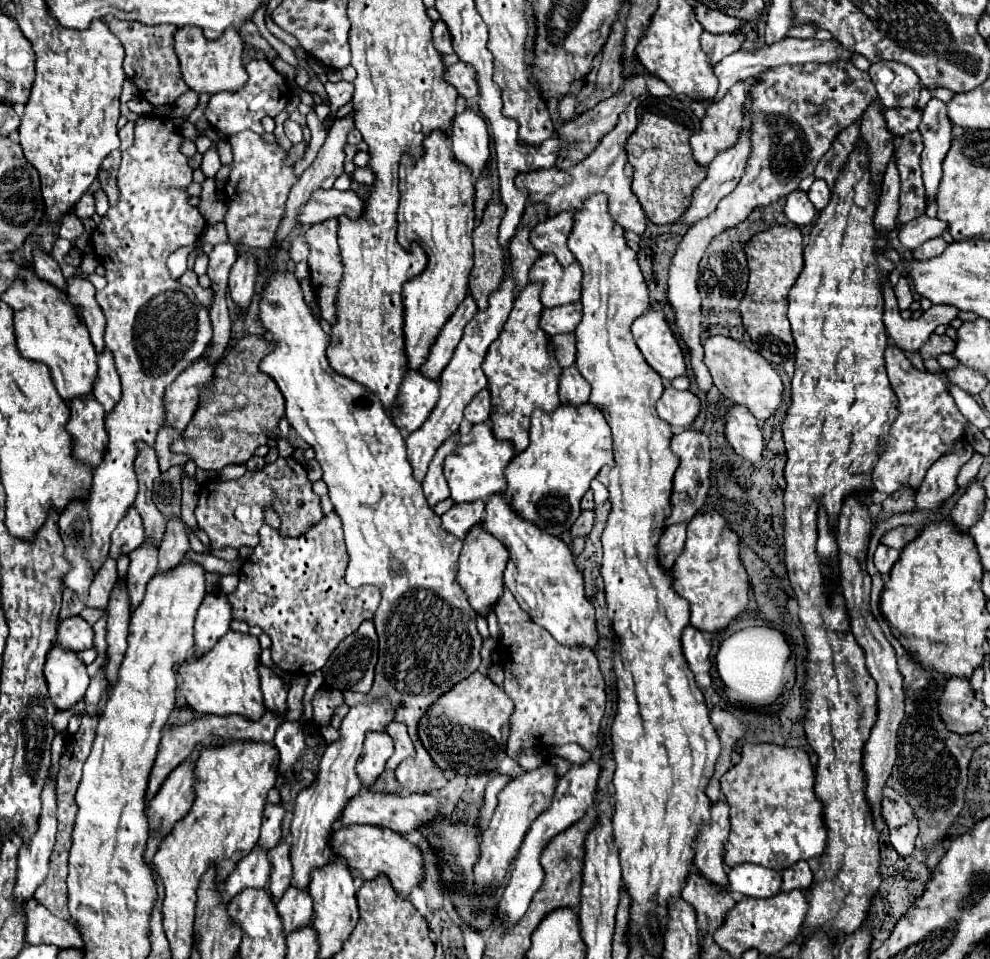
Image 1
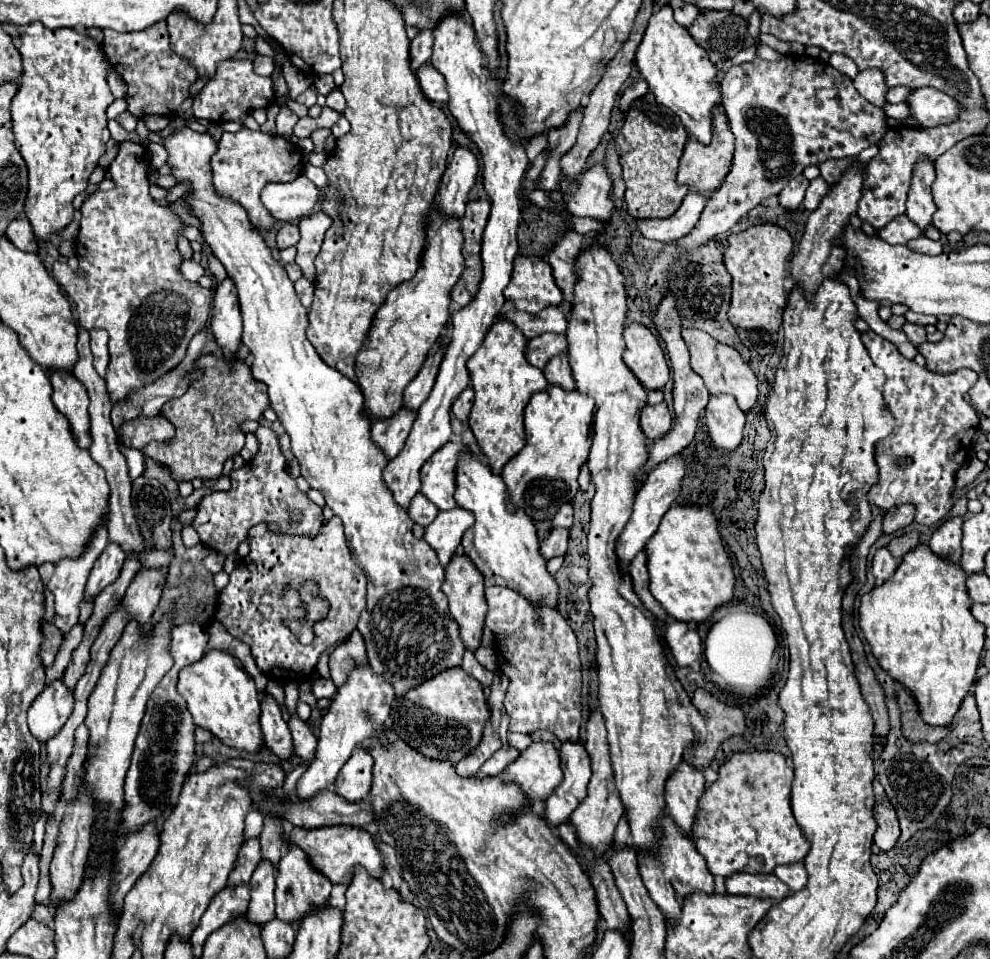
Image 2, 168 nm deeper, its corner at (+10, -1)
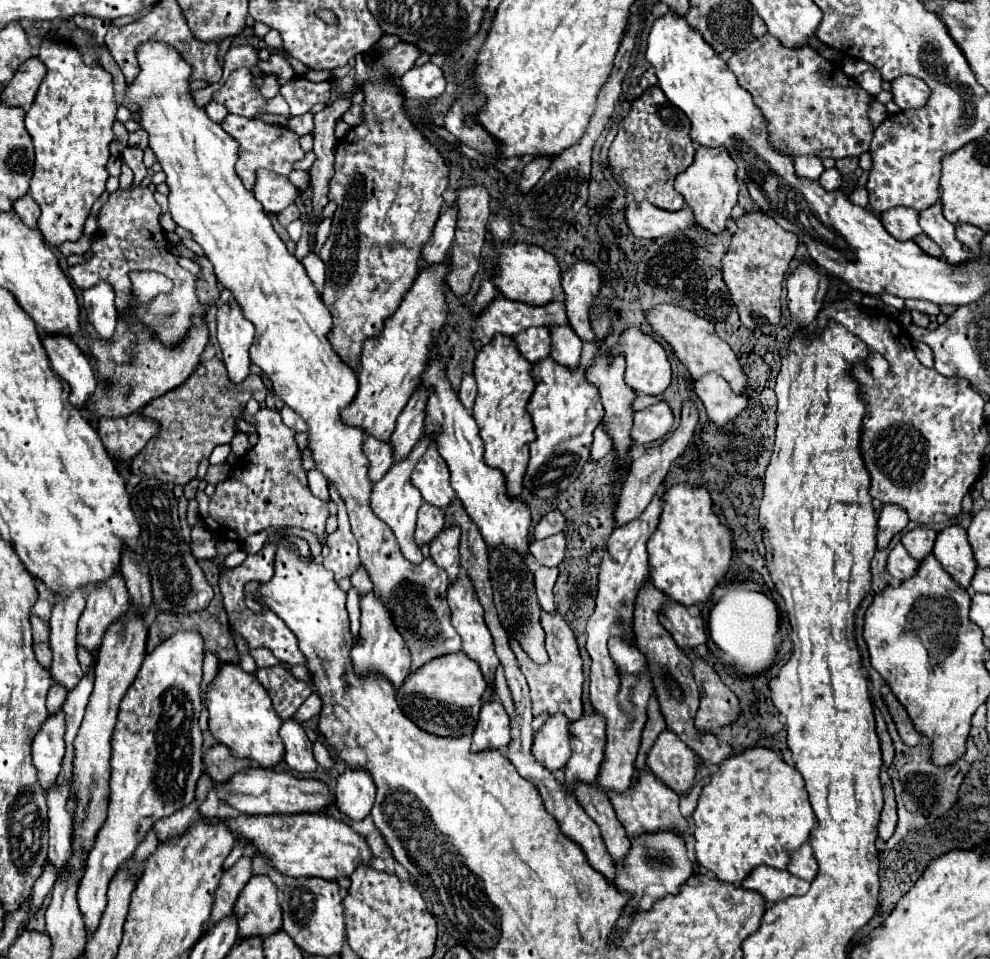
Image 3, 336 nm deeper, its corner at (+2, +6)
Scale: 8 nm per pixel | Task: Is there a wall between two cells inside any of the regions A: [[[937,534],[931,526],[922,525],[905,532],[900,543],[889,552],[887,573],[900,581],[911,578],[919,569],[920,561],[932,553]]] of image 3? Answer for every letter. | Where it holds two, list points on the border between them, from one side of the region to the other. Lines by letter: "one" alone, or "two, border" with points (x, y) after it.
A: two, border (899, 543), (912, 557), (919, 561)

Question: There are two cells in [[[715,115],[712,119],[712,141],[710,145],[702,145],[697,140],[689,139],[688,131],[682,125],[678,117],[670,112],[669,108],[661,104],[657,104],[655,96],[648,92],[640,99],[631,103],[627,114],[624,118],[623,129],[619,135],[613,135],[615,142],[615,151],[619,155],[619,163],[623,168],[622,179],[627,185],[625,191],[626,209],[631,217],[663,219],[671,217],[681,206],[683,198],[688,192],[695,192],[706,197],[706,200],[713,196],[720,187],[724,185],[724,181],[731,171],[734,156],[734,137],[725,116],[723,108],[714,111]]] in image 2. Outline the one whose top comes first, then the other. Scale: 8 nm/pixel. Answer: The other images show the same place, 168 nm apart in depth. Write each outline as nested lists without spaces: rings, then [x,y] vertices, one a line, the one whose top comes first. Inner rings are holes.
[[[651,92],[631,103],[621,125],[621,133],[613,138],[623,168],[622,179],[627,185],[624,196],[629,215],[635,219],[671,217],[690,192],[676,181],[681,156],[689,140],[687,129],[669,108],[657,104]]]
[[[720,107],[714,113],[710,145],[702,145],[697,140],[689,139],[685,144],[676,178],[678,185],[686,186],[686,188],[690,189],[690,192],[706,197],[706,200],[710,199],[713,193],[724,185],[724,181],[729,171],[731,171],[734,156],[734,137],[731,134],[725,111]]]

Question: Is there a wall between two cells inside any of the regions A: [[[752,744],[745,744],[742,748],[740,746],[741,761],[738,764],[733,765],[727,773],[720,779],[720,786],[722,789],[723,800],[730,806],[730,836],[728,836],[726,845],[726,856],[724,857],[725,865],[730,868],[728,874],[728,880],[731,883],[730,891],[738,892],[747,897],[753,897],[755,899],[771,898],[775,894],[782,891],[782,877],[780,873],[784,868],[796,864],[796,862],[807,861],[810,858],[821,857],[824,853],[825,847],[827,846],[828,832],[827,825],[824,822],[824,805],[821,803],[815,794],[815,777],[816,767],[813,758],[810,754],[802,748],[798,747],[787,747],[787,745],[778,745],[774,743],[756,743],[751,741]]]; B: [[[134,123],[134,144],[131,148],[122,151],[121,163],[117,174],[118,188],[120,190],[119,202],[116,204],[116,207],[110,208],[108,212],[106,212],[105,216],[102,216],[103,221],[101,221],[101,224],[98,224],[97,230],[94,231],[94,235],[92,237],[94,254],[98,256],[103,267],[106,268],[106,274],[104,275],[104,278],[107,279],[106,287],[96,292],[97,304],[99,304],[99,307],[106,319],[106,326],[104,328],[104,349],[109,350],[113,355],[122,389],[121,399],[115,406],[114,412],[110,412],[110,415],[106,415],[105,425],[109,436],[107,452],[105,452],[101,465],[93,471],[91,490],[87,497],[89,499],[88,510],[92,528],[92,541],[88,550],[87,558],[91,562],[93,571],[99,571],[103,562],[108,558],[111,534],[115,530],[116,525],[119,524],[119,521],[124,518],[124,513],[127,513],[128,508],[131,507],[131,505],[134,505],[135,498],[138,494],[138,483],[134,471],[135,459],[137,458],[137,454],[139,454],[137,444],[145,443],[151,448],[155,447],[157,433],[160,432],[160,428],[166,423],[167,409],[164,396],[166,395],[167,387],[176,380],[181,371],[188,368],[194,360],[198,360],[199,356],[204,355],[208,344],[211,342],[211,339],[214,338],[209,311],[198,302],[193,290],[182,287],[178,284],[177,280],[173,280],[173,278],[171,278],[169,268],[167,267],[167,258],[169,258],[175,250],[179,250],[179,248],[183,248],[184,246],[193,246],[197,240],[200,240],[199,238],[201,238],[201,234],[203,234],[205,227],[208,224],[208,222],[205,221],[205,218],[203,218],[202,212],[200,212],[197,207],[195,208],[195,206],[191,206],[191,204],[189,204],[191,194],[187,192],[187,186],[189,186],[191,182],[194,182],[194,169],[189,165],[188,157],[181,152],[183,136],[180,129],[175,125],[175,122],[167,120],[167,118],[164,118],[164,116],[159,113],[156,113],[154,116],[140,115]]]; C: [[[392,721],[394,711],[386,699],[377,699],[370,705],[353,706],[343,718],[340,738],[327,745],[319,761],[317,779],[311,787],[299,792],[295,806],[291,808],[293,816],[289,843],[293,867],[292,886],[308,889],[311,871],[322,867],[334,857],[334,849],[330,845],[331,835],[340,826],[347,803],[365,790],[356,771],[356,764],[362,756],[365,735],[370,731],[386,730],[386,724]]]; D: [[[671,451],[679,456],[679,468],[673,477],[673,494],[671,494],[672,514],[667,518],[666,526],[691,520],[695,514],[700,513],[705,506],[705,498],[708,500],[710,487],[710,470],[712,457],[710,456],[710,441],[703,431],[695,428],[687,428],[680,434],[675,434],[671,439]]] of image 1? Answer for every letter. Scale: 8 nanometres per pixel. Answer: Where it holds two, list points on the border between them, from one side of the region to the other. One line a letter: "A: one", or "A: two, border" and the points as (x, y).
A: two, border (730, 868), (739, 863), (749, 862), (758, 863), (779, 873)
B: one
C: one
D: one

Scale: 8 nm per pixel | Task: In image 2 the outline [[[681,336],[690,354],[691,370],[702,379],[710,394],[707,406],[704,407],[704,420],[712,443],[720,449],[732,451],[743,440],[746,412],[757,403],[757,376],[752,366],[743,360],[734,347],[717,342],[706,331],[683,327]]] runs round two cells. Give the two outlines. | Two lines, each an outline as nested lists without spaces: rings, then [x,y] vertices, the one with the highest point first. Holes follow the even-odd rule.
[[[682,328],[681,336],[687,344],[687,348],[690,354],[691,370],[696,373],[698,378],[701,378],[707,391],[710,395],[718,395],[720,393],[729,394],[737,400],[737,405],[743,410],[743,412],[749,411],[753,408],[759,396],[758,381],[752,366],[748,362],[745,362],[739,352],[734,347],[726,345],[724,343],[717,342],[714,337],[706,333],[706,331],[700,331],[696,328]]]
[[[729,394],[710,395],[704,407],[706,429],[712,443],[720,449],[732,451],[743,440],[746,412]]]

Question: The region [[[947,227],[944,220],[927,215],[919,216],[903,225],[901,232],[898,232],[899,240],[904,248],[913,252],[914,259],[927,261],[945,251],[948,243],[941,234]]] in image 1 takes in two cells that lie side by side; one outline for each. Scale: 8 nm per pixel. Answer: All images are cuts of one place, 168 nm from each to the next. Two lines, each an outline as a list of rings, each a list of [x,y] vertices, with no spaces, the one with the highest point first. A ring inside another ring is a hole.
[[[927,215],[914,218],[903,225],[901,232],[898,232],[901,244],[907,250],[915,251],[921,244],[932,238],[941,237],[947,230],[947,223],[938,218],[931,218]]]
[[[943,237],[932,238],[932,240],[927,240],[919,248],[913,252],[914,259],[920,261],[927,261],[930,258],[936,258],[945,251],[948,243]]]

